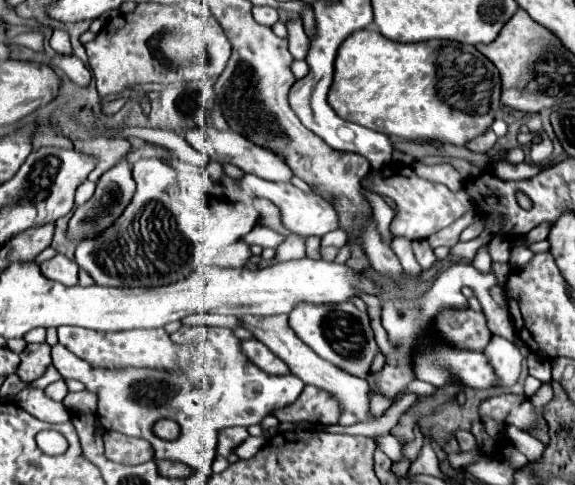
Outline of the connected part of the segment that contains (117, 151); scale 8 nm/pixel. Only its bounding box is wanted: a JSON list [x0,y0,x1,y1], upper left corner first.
[72,138,130,182]

